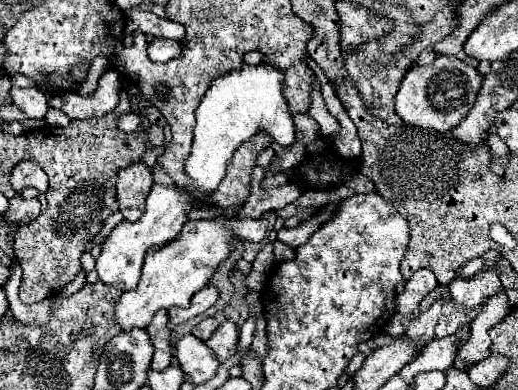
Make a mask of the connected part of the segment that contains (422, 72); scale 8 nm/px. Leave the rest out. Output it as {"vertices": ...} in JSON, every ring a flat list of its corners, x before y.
{"vertices":[[438,56,434,64,428,66,416,64,406,72,400,90,396,94,396,112,406,124,412,126,434,128,438,132,454,130,474,106,482,82,484,78,474,66,452,56]]}

